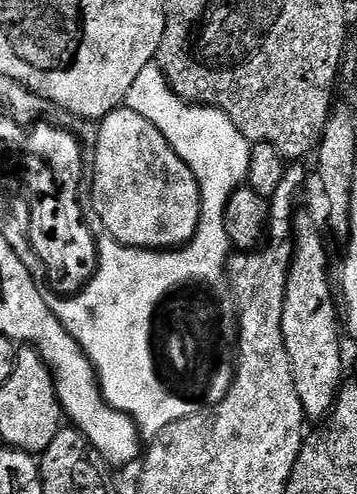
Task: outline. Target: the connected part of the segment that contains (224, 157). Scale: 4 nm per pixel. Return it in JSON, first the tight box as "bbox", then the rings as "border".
{"bbox":[45,61,253,437],"border":[[[156,61],[148,63],[146,69],[138,73],[138,81],[130,85],[126,106],[146,117],[150,125],[159,129],[174,153],[188,163],[194,177],[200,182],[201,208],[195,237],[185,246],[167,251],[143,251],[140,247],[124,247],[115,241],[101,242],[96,271],[87,286],[69,297],[50,293],[45,299],[52,314],[62,325],[68,326],[67,334],[88,354],[88,359],[96,369],[96,378],[100,381],[105,401],[122,414],[132,416],[145,436],[155,437],[162,428],[169,427],[174,421],[212,410],[228,396],[228,390],[236,378],[236,369],[202,367],[204,359],[212,357],[210,343],[214,337],[214,327],[216,347],[228,347],[235,351],[238,346],[238,329],[222,329],[228,325],[238,325],[238,303],[233,288],[228,286],[220,291],[212,279],[220,275],[220,259],[230,259],[234,249],[225,227],[225,204],[229,196],[235,194],[237,188],[249,178],[253,144],[237,129],[234,121],[230,121],[225,111],[179,99]]]}

